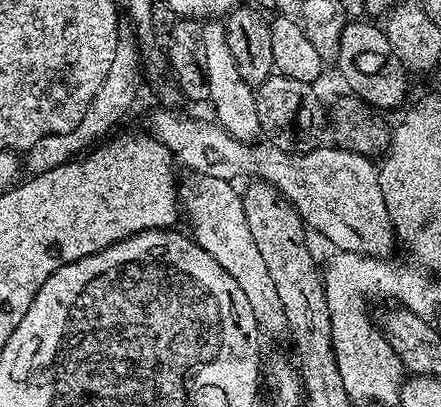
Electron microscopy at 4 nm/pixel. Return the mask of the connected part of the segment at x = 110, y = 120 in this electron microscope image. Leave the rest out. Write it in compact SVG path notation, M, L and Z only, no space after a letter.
M120 31L117 54L113 54L113 66L109 66L109 74L105 76L105 82L101 82L101 90L97 90L93 102L89 102L89 110L85 110L85 118L81 118L81 122L77 122L77 126L73 126L73 130L65 134L41 138L41 142L37 142L37 146L33 146L25 154L26 171L28 168L28 173L45 174L57 166L72 161L91 145L111 134L106 132L113 131L126 118L127 111L135 100L135 91L139 88L139 82L141 83L141 65L135 38L130 31Z

